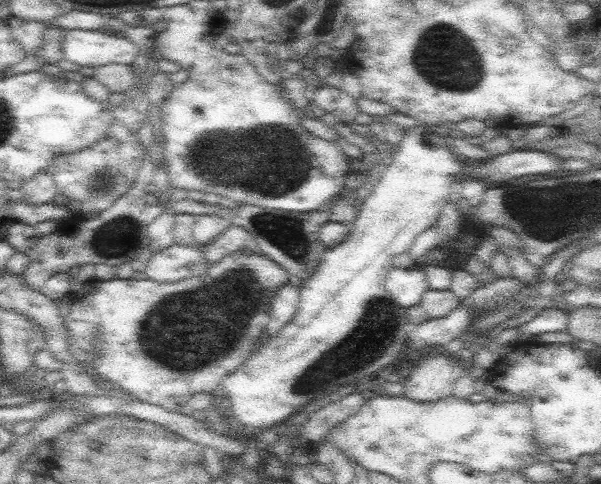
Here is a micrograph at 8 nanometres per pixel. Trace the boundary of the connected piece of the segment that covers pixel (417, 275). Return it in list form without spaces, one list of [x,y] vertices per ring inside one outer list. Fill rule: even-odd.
[[[410,266],[406,269],[402,267],[390,269],[390,273],[388,273],[385,279],[385,288],[390,296],[392,296],[394,303],[400,305],[400,307],[409,308],[421,303],[422,297],[430,289],[430,286],[425,270],[414,269],[414,266]]]

